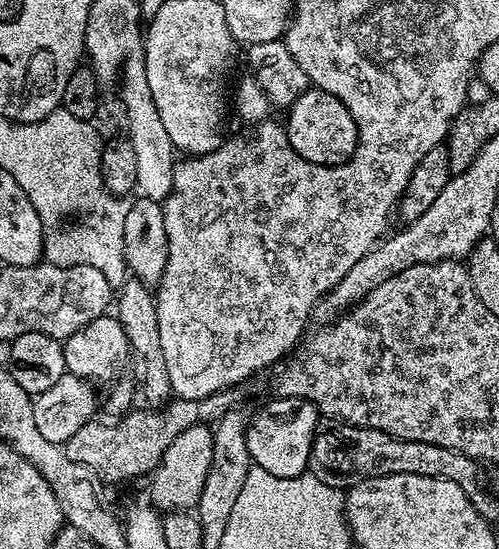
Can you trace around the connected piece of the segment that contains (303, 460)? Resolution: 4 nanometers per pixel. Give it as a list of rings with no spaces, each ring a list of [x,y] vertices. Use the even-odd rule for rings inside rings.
[[[275,397],[264,409],[250,418],[247,427],[247,446],[252,462],[258,468],[278,477],[304,476],[311,460],[311,444],[320,424],[321,414],[313,403],[296,397]]]

